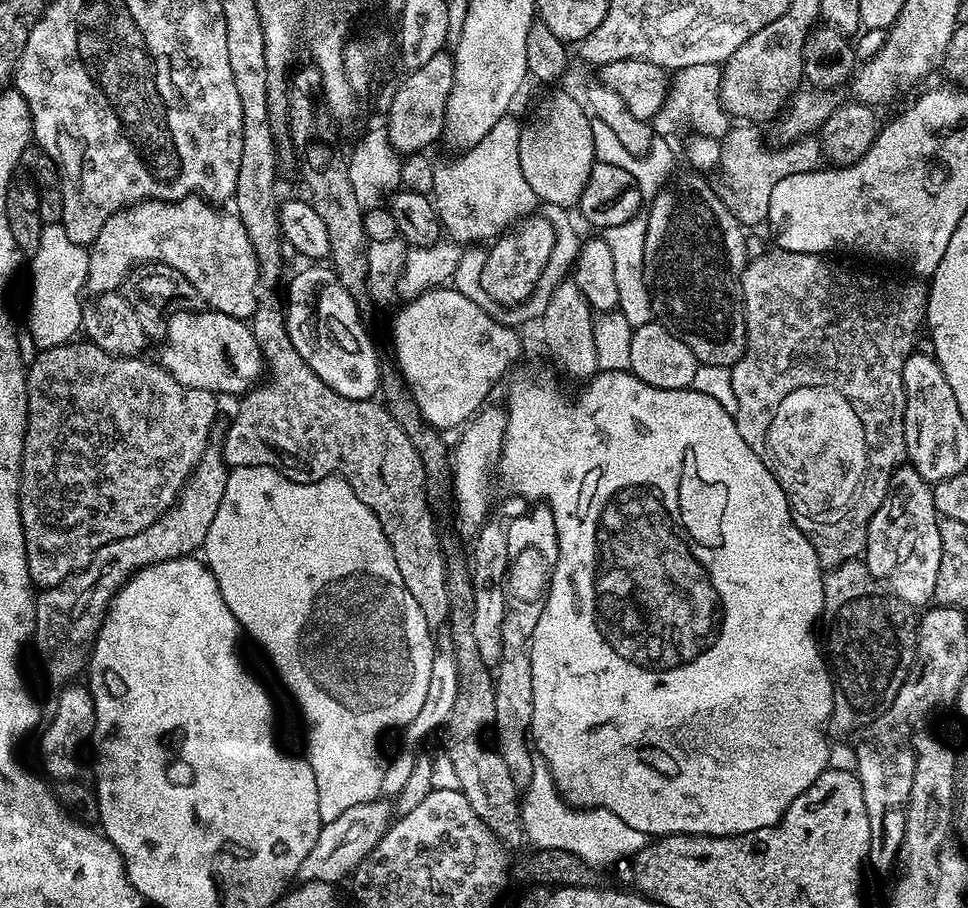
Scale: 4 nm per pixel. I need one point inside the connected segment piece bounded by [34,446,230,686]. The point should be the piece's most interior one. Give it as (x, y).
(68, 616)

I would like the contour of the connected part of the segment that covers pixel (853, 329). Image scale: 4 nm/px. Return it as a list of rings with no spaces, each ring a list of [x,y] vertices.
[[[771,250],[772,252],[764,252],[761,256],[753,255],[748,263],[744,265],[744,273],[742,274],[742,290],[744,291],[744,317],[746,318],[746,334],[748,335],[748,345],[744,351],[744,357],[737,364],[733,364],[732,369],[732,385],[734,386],[734,398],[736,399],[736,425],[738,426],[738,434],[742,434],[742,438],[746,438],[746,446],[750,446],[750,450],[754,450],[754,454],[758,454],[758,458],[762,458],[762,462],[774,474],[774,478],[782,486],[782,490],[788,499],[788,505],[792,511],[792,521],[798,526],[798,530],[802,530],[802,534],[806,534],[806,538],[810,542],[810,546],[814,546],[814,550],[820,559],[820,567],[825,570],[837,568],[840,564],[847,560],[855,560],[863,553],[868,546],[868,523],[870,518],[874,518],[874,514],[878,510],[878,506],[882,506],[882,502],[886,498],[889,488],[892,486],[892,475],[895,474],[897,468],[905,463],[906,455],[906,438],[903,434],[903,418],[904,418],[904,386],[903,386],[903,364],[905,357],[911,356],[917,347],[916,335],[922,332],[926,324],[928,315],[928,288],[923,283],[917,282],[915,279],[908,278],[905,284],[899,284],[896,280],[879,280],[876,276],[859,276],[856,272],[847,272],[844,268],[839,268],[836,264],[831,264],[831,259],[825,258],[823,255],[815,256],[814,254],[798,254],[797,252],[785,252],[783,250]]]

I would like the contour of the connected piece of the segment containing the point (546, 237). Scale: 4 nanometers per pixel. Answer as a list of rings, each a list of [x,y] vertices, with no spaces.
[[[532,214],[513,224],[507,232],[497,236],[487,249],[485,268],[478,281],[478,288],[487,294],[493,305],[519,306],[529,300],[539,282],[539,276],[550,262],[555,238],[552,224],[543,215]]]

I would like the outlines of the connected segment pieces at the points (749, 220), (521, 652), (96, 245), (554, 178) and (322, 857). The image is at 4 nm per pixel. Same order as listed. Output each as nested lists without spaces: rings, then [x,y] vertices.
[[[733,127],[723,138],[718,172],[724,175],[724,184],[729,188],[726,203],[741,225],[763,225],[768,219],[770,190],[774,190],[774,185],[790,174],[813,171],[808,166],[808,156],[812,156],[812,152],[808,152],[808,143],[804,138],[781,147],[778,151],[781,152],[771,152],[764,148],[759,134],[752,128]]]
[[[537,505],[528,515],[509,521],[507,554],[510,559],[504,586],[502,654],[493,679],[494,720],[488,734],[491,746],[506,763],[515,786],[519,790],[526,790],[536,778],[534,776],[536,760],[528,741],[528,729],[532,725],[533,718],[533,679],[528,647],[537,628],[538,618],[541,617],[544,609],[545,596],[558,558],[557,527],[554,526],[552,509],[548,505]]]
[[[190,195],[181,200],[143,200],[140,204],[114,213],[106,226],[98,230],[98,238],[90,246],[87,291],[92,291],[92,294],[115,292],[127,281],[133,268],[145,262],[155,262],[182,273],[190,286],[198,290],[201,301],[211,311],[247,321],[256,309],[260,263],[254,254],[250,234],[246,234],[246,226],[242,226],[239,216],[231,211],[219,212],[216,208],[219,207],[201,197]]]
[[[554,92],[542,99],[536,106],[530,120],[523,123],[519,136],[518,158],[521,163],[522,174],[534,191],[536,198],[545,205],[558,205],[568,210],[575,207],[580,200],[582,190],[585,189],[586,179],[595,161],[594,141],[592,137],[591,117],[587,109],[570,94]]]
[[[377,798],[346,810],[346,814],[334,818],[334,822],[321,827],[318,842],[314,842],[314,850],[310,850],[306,858],[302,858],[299,879],[321,880],[335,886],[340,884],[339,880],[344,880],[347,876],[349,879],[354,870],[360,867],[360,863],[372,853],[374,846],[378,846],[378,842],[386,835],[393,820],[393,809],[384,798]]]

